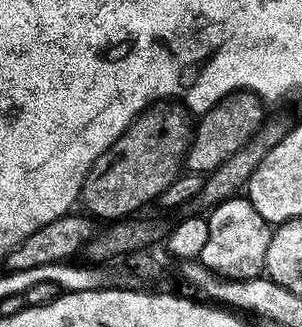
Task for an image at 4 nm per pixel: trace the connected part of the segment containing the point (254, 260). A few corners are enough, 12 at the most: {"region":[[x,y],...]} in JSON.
{"region":[[247,197],[211,207],[198,261],[223,278],[265,273],[273,227]]}

